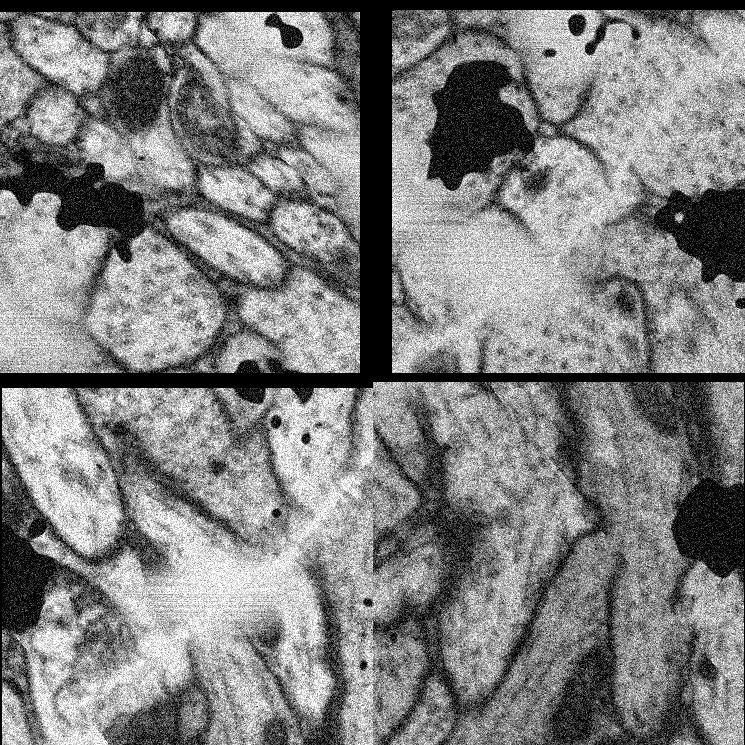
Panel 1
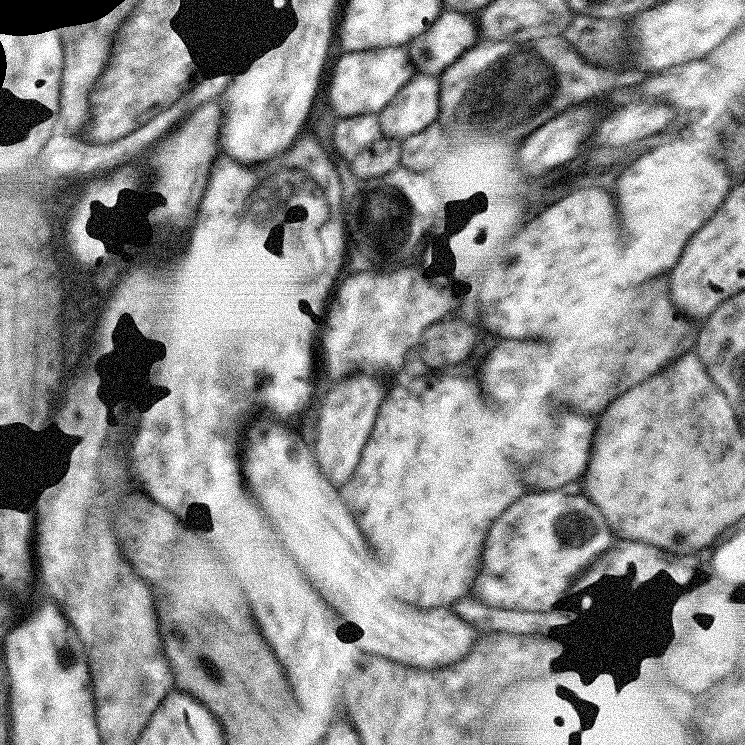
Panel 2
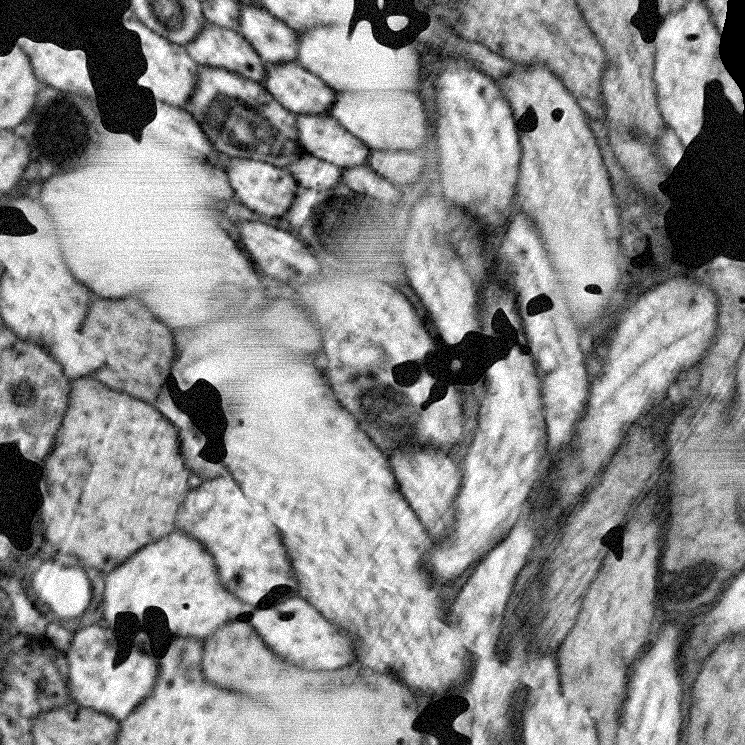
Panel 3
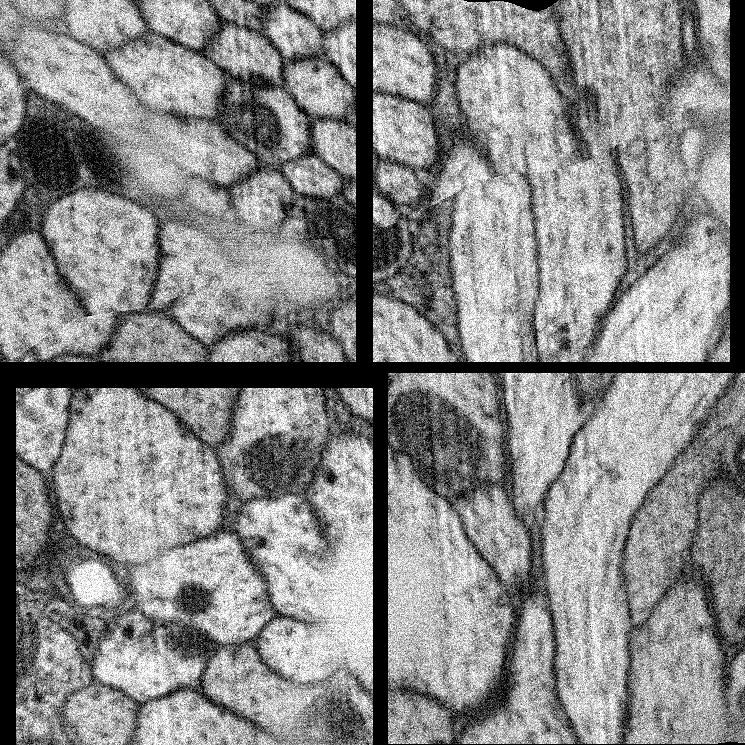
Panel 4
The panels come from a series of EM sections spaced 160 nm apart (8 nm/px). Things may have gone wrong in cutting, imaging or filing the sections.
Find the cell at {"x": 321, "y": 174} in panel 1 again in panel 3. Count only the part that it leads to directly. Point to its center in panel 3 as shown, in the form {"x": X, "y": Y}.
{"x": 362, "y": 180}

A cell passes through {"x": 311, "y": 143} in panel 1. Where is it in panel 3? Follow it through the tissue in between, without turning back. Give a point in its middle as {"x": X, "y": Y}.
{"x": 403, "y": 169}

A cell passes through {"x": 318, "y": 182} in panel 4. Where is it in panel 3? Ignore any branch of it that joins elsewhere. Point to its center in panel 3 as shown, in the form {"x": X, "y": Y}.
{"x": 311, "y": 172}

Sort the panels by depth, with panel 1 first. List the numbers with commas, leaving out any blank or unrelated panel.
1, 2, 3, 4

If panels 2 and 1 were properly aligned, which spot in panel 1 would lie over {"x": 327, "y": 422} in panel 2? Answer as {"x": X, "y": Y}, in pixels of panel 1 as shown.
{"x": 440, "y": 445}

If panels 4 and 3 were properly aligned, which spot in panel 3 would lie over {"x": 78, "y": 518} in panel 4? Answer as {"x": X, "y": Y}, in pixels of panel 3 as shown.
{"x": 76, "y": 531}

